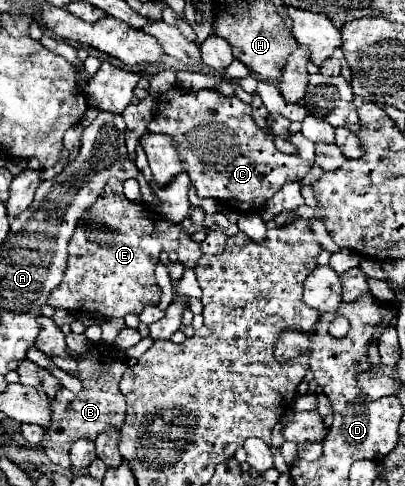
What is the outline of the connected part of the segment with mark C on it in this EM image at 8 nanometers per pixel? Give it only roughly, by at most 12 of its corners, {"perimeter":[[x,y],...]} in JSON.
{"perimeter":[[177,86],[149,132],[173,138],[199,198],[261,208],[311,164],[247,104]]}

